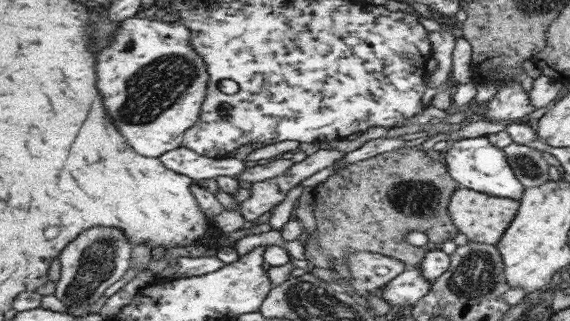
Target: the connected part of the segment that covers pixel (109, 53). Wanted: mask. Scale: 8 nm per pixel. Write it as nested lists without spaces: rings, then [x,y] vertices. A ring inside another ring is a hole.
[[[137,16],[125,20],[117,36],[99,54],[101,96],[113,122],[129,145],[150,158],[183,147],[185,133],[202,120],[201,107],[208,96],[209,64],[192,44],[193,30],[183,22],[147,20]]]

